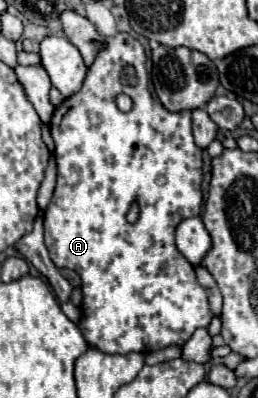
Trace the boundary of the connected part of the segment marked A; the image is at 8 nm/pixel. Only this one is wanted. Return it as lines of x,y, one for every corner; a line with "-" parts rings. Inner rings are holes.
116,33
114,37
108,37
104,41
104,49
100,49
100,53
96,55
96,61
92,63
92,67
88,69
88,75
82,83
82,89
78,93
74,93
72,97
64,99
62,105
56,107
52,121
50,121
50,131
52,131
52,139
54,139
54,155
56,155
56,163
58,163
58,183
52,195
50,205
44,211
44,243
48,247
50,259
56,267
64,267
64,269
74,269
80,271
82,277
82,293
84,293
84,311
86,317
82,317
82,321
78,323
84,339
88,341
88,345
100,349
102,353
120,353
126,355
130,351
138,351
138,353
150,353
150,351
158,351
164,347
172,347
178,345
182,347
188,337
192,337
192,333
200,327
208,329
210,321
212,321
212,313
208,307
208,295
202,289
202,285
196,281
196,273
194,267
184,259
184,255
178,251
176,241
174,241
174,231
176,225
180,225
180,221
188,219
188,217
196,217
202,211
202,149
194,143
192,137
192,123
190,123
190,111
178,111
178,113
170,113
168,109
164,109
164,105
160,105
160,101
152,99
150,91
148,91
148,73
146,73
146,53
144,47
130,37
128,33
-
126,65
132,65
136,69
136,79
138,83
134,87
124,85
122,83
122,71
-
118,93
126,93
132,99
132,109
128,113
122,113
116,107
116,95
-
132,203
138,203
140,207
140,217
136,223
128,223
126,221
126,213
130,209

